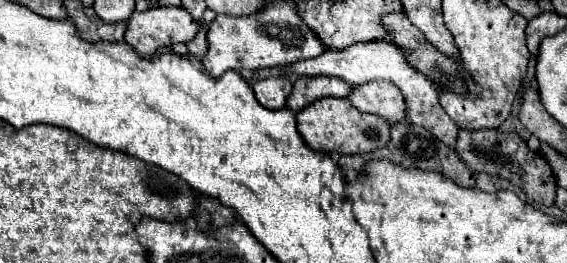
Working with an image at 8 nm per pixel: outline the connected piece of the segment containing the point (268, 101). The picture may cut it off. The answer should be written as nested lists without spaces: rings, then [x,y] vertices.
[[[274,76],[274,78],[264,78],[254,84],[254,94],[256,100],[270,110],[280,110],[286,106],[286,98],[292,92],[292,78],[288,76]]]

